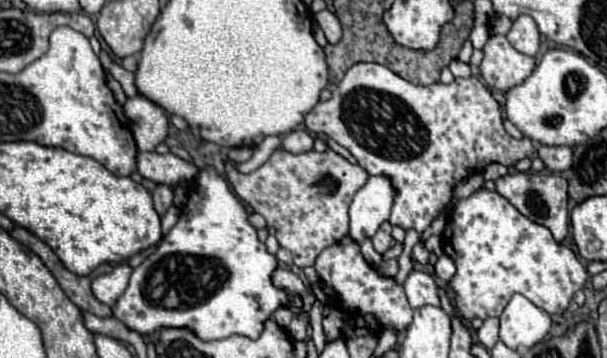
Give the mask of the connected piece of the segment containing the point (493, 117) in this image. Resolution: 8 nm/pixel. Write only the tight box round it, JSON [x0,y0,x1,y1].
[304,62,536,234]

